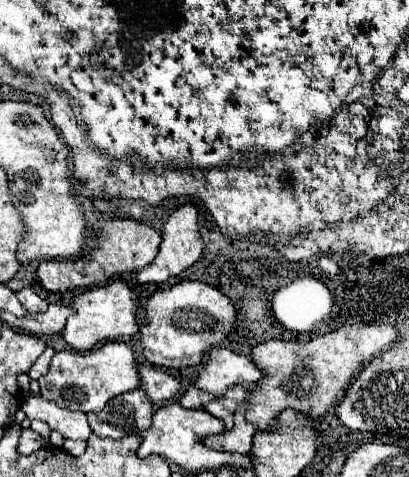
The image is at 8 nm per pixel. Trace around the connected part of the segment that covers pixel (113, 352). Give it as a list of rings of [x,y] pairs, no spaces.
[[[105,343],[89,353],[79,351],[59,351],[55,353],[49,371],[39,377],[41,395],[45,399],[53,399],[59,403],[59,407],[65,407],[69,411],[101,411],[113,397],[139,389],[141,377],[137,369],[135,351],[127,343]]]

